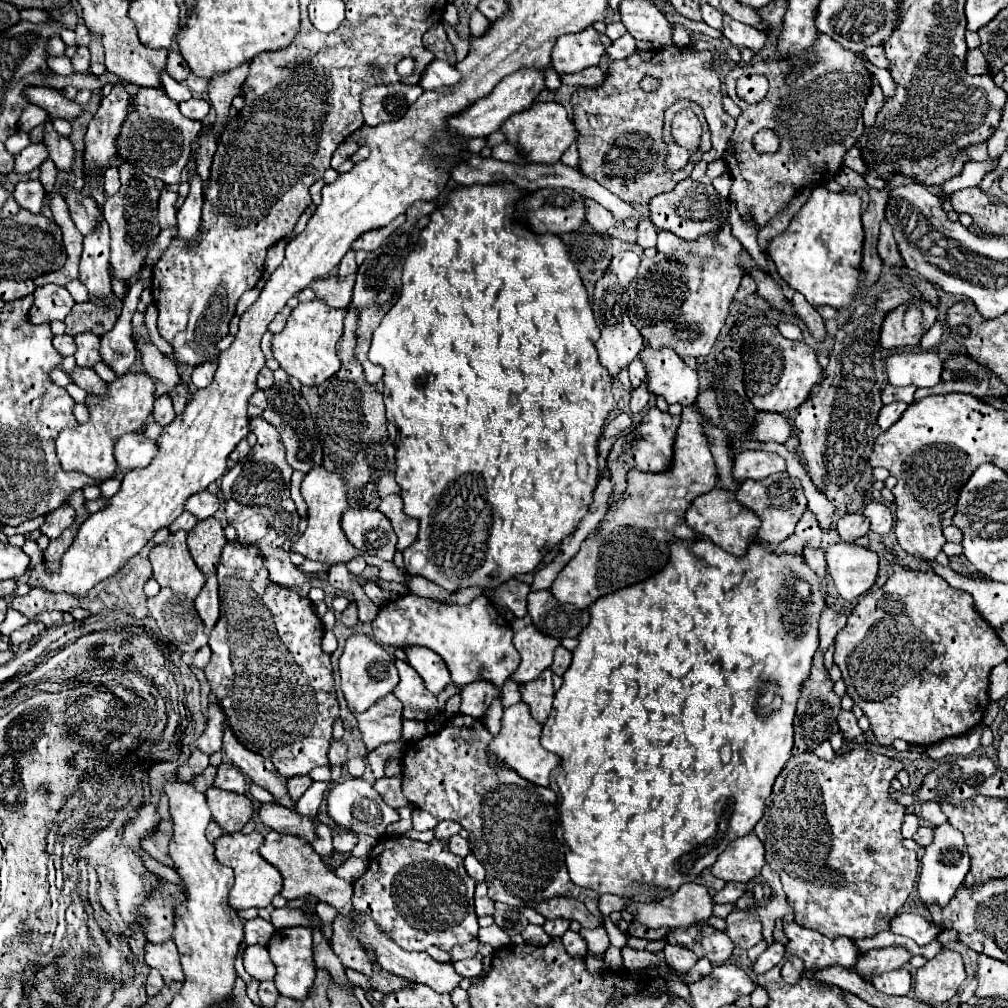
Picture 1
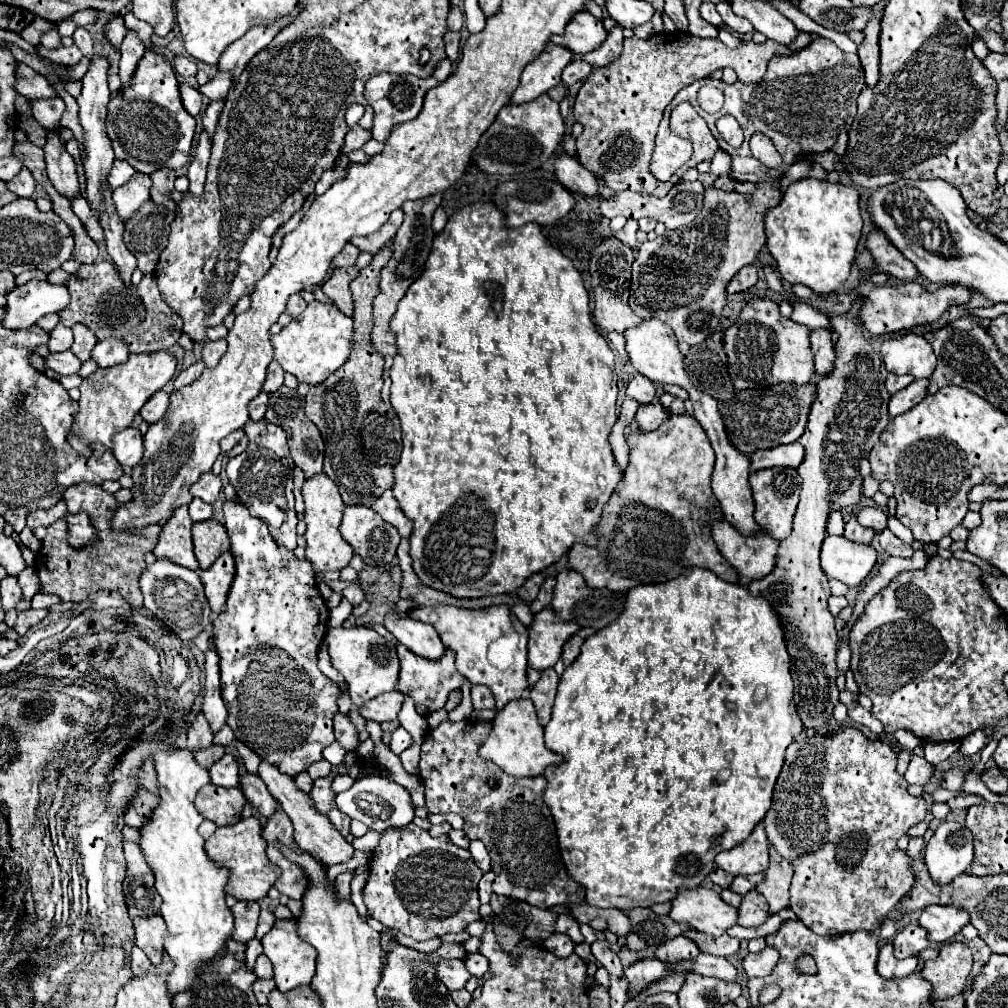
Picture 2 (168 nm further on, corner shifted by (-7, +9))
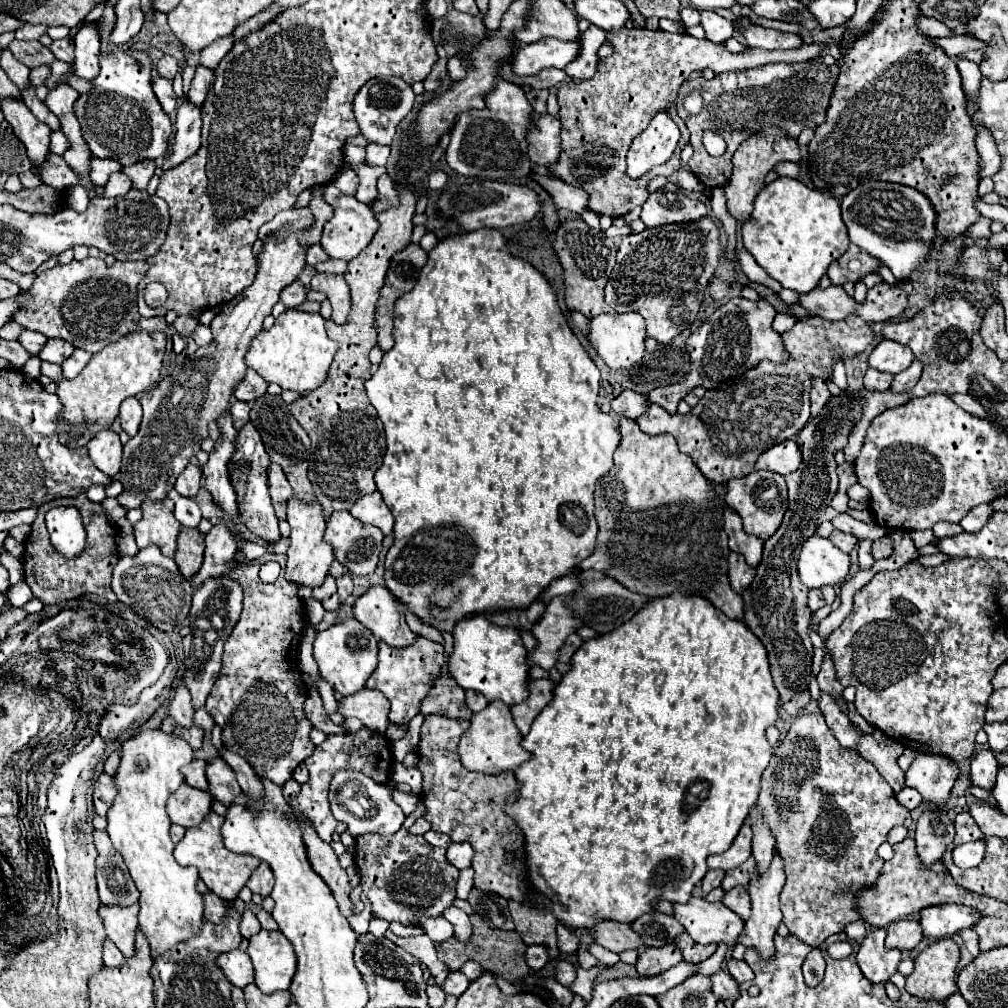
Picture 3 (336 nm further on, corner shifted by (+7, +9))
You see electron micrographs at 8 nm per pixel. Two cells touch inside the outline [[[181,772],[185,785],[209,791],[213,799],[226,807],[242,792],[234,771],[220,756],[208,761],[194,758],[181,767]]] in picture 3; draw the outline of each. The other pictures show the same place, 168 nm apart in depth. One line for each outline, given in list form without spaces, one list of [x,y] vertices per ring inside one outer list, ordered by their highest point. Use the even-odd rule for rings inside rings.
[[[220,756],[207,761],[205,774],[208,781],[207,791],[213,799],[217,799],[226,807],[242,792],[234,771]]]
[[[194,758],[188,765],[181,767],[184,784],[195,787],[195,789],[208,790],[208,781],[205,774],[206,766],[206,760]]]

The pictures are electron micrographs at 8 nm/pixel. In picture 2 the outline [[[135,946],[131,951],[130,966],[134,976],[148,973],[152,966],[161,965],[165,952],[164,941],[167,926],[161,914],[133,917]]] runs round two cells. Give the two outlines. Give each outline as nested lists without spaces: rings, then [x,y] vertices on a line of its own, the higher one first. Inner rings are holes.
[[[161,914],[148,917],[133,917],[135,930],[135,946],[150,959],[153,966],[161,965],[165,952],[164,941],[168,935],[167,926]]]
[[[134,946],[130,956],[130,966],[134,976],[142,976],[148,973],[153,964],[144,954],[144,951],[141,951],[138,946]]]

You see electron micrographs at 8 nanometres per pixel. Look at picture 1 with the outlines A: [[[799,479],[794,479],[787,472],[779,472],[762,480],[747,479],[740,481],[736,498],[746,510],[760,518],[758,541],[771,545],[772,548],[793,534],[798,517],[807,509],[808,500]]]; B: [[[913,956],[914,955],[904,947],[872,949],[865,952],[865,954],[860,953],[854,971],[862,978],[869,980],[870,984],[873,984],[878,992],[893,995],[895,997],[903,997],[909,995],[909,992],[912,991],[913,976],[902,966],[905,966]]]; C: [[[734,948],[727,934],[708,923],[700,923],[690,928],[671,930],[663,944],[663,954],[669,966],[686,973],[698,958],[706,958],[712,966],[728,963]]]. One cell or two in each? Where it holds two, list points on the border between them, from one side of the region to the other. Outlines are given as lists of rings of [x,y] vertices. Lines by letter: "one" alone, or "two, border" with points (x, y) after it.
A: one
B: two, border (901, 967), (877, 973), (868, 979)
C: two, border (665, 943), (670, 942), (684, 946), (698, 957)

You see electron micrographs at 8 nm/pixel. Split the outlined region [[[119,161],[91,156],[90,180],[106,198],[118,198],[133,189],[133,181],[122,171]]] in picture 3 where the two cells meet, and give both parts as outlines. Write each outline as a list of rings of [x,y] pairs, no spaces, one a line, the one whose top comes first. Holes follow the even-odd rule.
[[[91,156],[90,159],[90,180],[96,184],[96,188],[102,190],[108,183],[110,175],[117,171],[122,171],[123,166],[119,161],[108,158]]]
[[[117,171],[110,175],[108,183],[101,190],[101,194],[106,198],[118,198],[129,193],[131,189],[133,189],[132,179],[123,171]]]

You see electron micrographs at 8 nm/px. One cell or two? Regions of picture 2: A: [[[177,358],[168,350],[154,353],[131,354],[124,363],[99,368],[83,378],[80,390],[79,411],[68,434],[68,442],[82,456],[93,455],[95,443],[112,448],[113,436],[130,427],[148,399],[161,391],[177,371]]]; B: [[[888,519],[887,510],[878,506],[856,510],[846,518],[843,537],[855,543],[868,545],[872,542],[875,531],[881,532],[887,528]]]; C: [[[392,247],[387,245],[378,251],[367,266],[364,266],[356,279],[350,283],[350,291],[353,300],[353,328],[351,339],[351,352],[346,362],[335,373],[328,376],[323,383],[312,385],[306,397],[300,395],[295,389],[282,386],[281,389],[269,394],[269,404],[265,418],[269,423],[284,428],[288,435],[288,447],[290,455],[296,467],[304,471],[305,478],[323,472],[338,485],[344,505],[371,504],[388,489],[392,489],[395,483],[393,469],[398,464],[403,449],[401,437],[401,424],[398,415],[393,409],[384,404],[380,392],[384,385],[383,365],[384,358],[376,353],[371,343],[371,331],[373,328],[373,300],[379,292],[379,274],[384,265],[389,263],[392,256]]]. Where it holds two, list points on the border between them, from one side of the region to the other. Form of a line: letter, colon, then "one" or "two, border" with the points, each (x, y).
A: one
B: two, border (855, 512), (856, 520), (861, 525), (867, 526), (874, 531)
C: two, border (305, 397), (305, 416), (317, 428), (324, 444), (323, 471)

